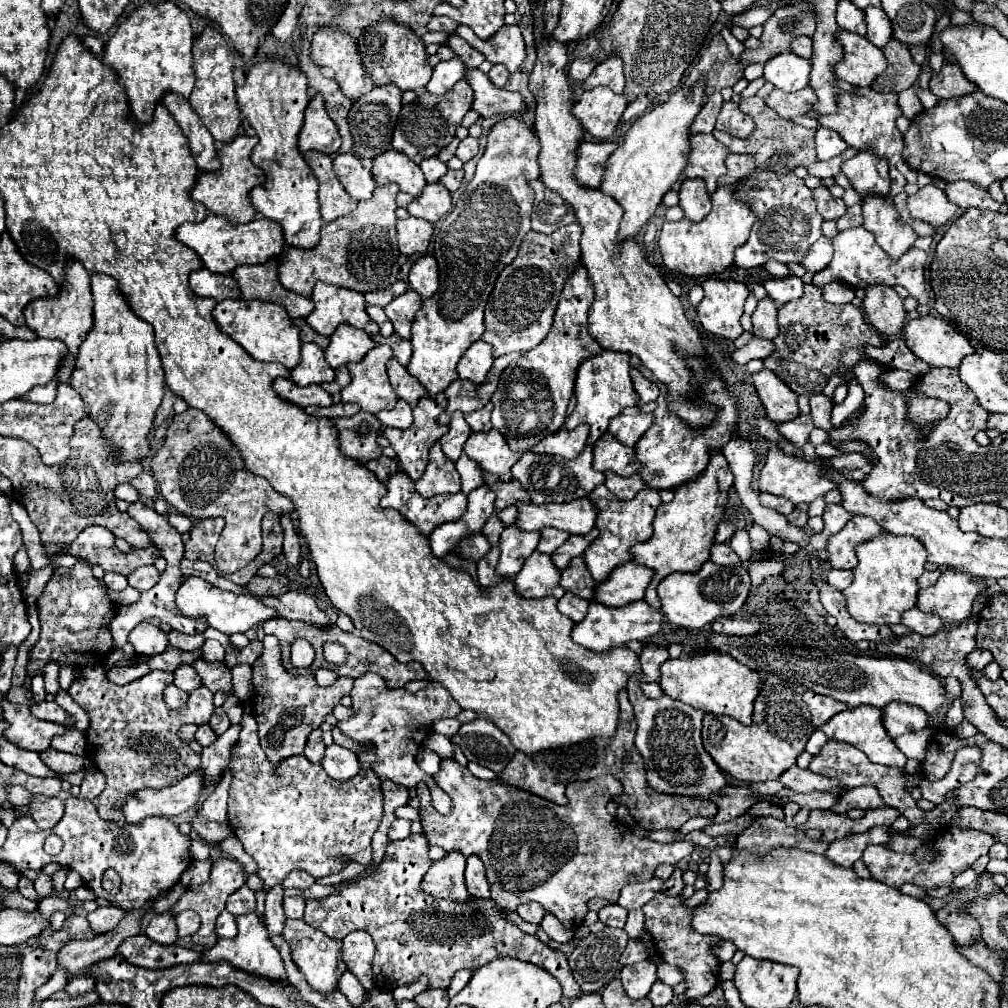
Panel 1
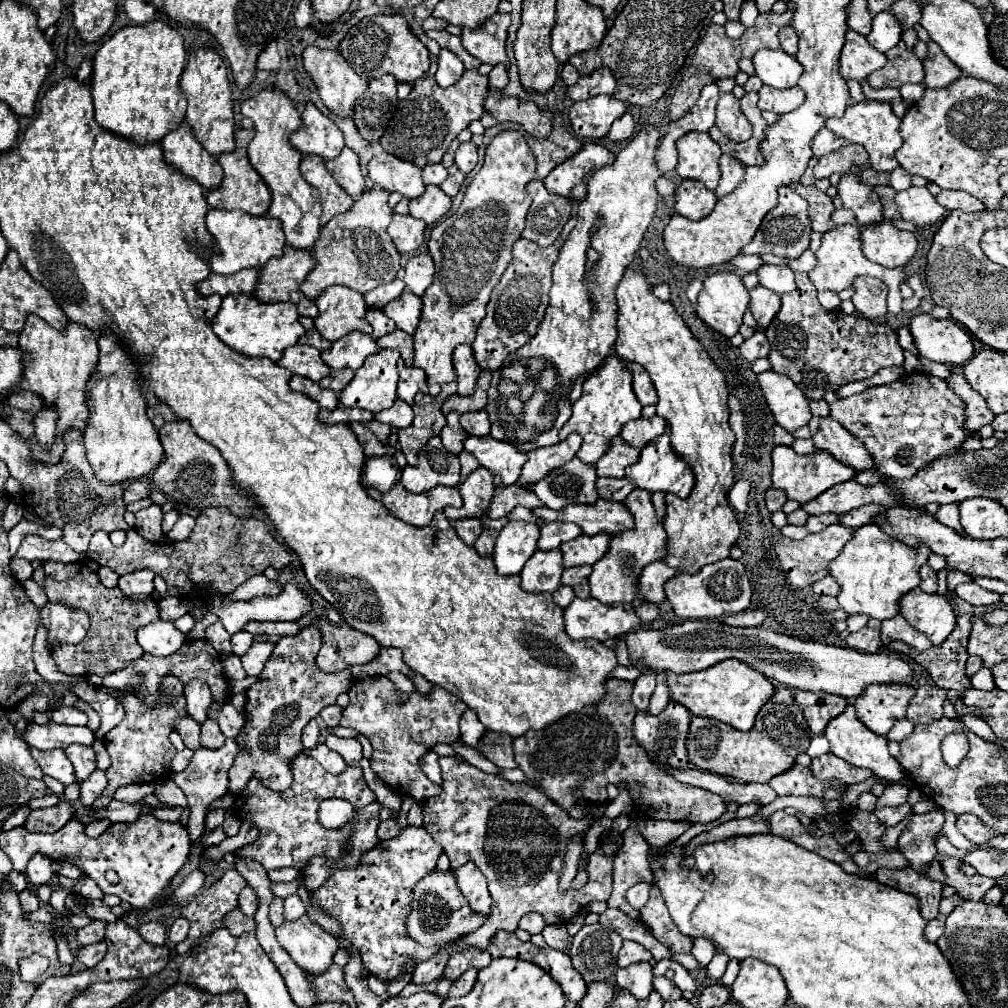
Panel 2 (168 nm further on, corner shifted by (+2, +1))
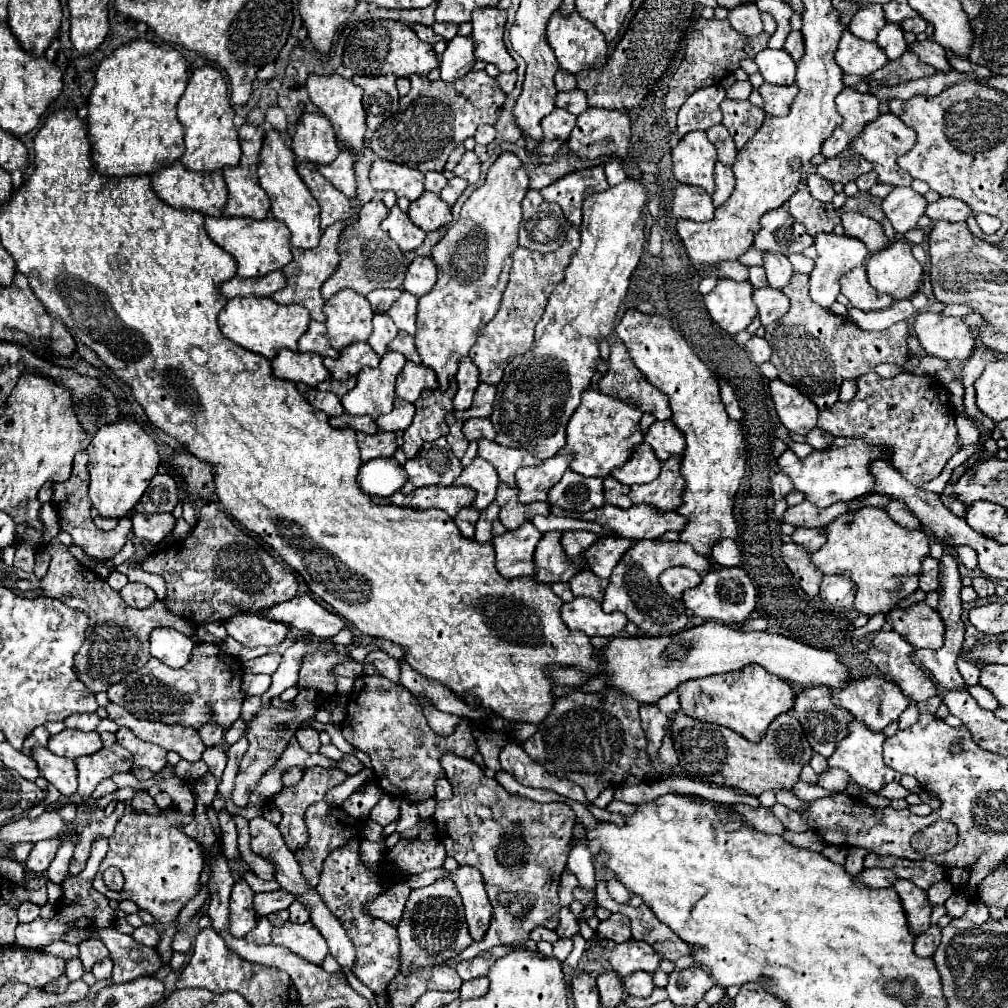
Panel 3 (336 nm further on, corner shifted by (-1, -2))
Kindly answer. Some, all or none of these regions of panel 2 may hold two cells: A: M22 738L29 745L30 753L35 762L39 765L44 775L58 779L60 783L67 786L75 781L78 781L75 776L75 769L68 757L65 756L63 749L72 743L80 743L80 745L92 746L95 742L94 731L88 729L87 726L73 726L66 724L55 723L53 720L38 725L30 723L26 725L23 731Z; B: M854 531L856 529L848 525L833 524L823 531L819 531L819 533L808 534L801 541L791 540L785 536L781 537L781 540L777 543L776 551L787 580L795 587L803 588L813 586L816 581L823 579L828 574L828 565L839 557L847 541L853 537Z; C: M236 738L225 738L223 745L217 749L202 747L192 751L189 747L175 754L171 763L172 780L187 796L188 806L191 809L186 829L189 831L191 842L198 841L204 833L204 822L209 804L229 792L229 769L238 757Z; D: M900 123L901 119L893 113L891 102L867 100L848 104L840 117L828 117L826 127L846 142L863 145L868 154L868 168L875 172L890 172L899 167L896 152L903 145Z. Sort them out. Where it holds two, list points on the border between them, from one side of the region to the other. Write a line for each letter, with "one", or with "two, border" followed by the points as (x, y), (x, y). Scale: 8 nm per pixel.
A: two, border (30, 748), (43, 750), (58, 747), (62, 749)
B: one
C: two, border (194, 751), (186, 766), (172, 774)
D: one

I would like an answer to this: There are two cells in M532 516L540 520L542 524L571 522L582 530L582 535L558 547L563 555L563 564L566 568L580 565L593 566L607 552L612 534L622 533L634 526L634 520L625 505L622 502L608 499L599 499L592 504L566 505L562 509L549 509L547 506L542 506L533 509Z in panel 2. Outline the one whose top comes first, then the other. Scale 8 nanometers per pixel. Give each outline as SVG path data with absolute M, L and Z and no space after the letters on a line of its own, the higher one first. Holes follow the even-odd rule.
M599 499L592 504L566 505L562 509L549 509L547 506L542 506L533 509L532 516L542 524L575 523L585 535L609 533L612 536L634 526L634 520L625 505L608 499Z
M596 533L596 535L579 535L566 544L558 547L563 555L563 564L566 568L580 565L591 565L603 554L607 548L611 536L609 533Z

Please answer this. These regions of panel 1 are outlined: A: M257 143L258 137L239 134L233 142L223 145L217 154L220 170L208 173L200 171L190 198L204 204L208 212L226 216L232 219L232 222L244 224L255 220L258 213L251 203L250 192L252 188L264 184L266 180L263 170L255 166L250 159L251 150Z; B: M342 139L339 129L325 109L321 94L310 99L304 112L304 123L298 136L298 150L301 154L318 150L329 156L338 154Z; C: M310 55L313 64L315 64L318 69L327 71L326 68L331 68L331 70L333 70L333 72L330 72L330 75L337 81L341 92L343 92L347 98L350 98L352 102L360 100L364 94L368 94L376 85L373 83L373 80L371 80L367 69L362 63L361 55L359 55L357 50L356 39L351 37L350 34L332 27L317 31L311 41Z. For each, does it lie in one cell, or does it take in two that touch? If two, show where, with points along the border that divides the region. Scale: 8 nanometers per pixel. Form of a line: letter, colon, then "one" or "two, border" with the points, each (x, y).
A: one
B: one
C: one

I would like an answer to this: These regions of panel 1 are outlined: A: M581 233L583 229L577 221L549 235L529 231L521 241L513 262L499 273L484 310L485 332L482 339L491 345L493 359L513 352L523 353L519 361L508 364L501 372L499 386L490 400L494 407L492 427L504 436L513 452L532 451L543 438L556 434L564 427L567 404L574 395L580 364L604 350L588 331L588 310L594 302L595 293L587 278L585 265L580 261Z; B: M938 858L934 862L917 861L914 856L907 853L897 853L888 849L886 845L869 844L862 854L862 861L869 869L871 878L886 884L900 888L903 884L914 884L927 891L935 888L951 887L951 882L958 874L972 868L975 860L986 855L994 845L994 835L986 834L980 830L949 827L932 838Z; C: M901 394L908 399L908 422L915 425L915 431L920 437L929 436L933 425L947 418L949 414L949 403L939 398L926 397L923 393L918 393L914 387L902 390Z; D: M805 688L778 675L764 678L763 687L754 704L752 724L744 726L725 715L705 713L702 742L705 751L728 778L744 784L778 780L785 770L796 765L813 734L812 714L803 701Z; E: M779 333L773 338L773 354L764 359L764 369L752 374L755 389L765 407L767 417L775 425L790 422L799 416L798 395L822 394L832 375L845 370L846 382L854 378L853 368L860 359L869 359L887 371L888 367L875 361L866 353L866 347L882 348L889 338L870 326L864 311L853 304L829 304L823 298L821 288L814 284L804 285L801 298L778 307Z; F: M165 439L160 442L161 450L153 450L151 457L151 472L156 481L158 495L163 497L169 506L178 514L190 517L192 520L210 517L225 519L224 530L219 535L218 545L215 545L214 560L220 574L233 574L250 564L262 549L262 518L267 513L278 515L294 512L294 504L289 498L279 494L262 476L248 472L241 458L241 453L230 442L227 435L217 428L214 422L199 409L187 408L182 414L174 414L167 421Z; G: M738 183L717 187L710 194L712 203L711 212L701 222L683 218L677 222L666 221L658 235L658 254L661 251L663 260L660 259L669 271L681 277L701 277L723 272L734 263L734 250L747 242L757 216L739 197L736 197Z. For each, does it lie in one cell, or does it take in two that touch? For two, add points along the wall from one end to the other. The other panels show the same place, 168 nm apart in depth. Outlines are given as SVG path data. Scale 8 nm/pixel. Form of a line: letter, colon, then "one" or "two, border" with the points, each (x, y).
A: two, border (580, 261), (562, 285), (548, 332), (536, 346), (523, 353)
B: one
C: one
D: one
E: two, border (764, 369), (770, 369), (797, 395)
F: one
G: one

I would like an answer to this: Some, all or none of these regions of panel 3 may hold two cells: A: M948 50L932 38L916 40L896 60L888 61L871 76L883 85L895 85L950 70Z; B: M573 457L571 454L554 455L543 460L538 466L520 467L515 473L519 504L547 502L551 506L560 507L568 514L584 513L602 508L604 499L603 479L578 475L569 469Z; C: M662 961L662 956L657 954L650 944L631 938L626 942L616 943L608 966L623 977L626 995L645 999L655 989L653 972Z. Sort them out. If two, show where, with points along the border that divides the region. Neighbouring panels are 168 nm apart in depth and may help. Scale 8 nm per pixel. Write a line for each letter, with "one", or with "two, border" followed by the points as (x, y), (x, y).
A: two, border (907, 49), (921, 61), (937, 70)
B: two, border (568, 468), (548, 491), (549, 502)
C: two, border (652, 973), (638, 970), (623, 977)

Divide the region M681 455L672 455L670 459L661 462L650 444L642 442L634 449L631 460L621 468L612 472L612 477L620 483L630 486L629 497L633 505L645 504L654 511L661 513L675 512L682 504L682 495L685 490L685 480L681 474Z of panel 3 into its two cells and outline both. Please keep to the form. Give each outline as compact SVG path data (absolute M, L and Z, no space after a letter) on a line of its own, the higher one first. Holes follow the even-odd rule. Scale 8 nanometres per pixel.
M642 442L634 449L631 460L612 472L612 477L626 486L646 484L658 479L662 469L661 460L650 444Z
M672 455L670 459L661 462L662 469L658 479L630 486L629 497L633 505L645 504L645 507L661 513L675 512L683 502L685 490L681 463L681 455Z

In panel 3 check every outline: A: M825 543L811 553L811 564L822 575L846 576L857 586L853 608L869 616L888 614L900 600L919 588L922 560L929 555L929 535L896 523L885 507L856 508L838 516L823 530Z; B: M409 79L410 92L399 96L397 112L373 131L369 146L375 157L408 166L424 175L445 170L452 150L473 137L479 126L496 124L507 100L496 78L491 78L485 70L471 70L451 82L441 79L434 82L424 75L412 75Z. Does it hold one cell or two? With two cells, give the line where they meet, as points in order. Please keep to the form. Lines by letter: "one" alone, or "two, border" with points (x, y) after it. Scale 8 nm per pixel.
A: one
B: one

